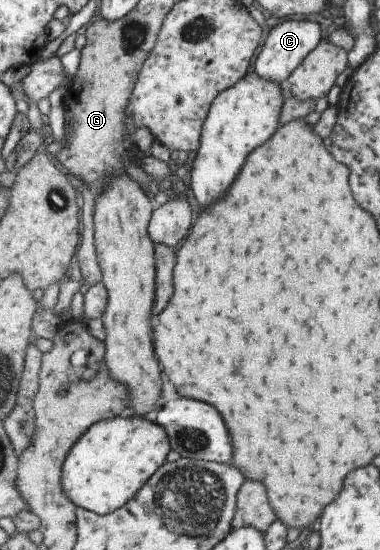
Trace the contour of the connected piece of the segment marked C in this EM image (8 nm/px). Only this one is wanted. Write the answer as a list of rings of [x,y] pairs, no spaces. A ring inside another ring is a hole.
[[[289,17],[281,21],[271,22],[271,28],[261,51],[258,51],[257,61],[254,63],[254,70],[263,79],[273,80],[278,84],[285,81],[288,75],[299,65],[299,62],[319,43],[321,29],[317,23],[311,21],[295,21]]]

